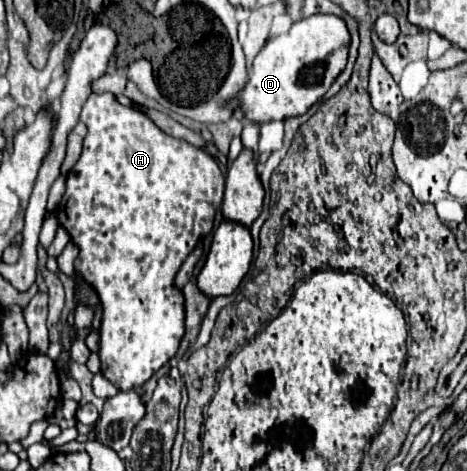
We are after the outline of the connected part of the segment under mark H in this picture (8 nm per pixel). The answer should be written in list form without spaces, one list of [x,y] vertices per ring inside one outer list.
[[[112,93],[90,95],[80,121],[86,123],[88,135],[82,155],[66,179],[66,199],[60,201],[62,227],[80,249],[74,269],[98,293],[104,309],[98,351],[102,375],[120,391],[138,389],[178,351],[184,335],[184,309],[182,295],[172,281],[200,239],[212,231],[216,211],[222,205],[224,175],[204,147],[170,137],[146,113],[116,103]]]

